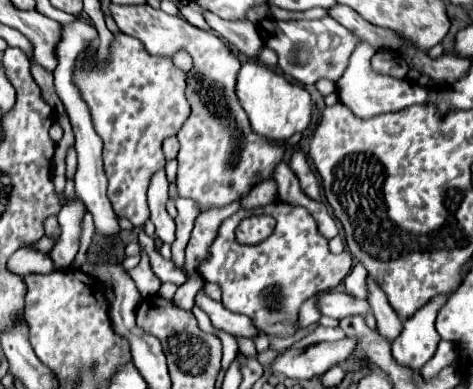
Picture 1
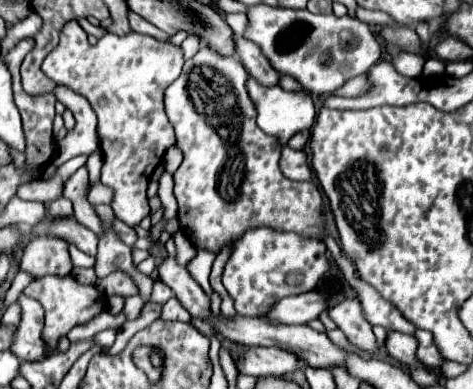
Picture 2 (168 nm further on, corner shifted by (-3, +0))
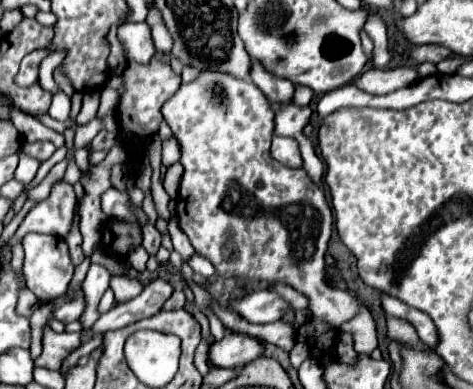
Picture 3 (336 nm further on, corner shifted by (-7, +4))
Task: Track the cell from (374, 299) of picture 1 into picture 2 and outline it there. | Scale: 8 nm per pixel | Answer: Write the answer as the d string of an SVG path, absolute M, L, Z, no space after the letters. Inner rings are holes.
M387 331L387 341L385 349L393 359L399 359L401 363L407 365L419 365L415 359L415 349L417 349L417 339L413 335L403 335L399 331Z

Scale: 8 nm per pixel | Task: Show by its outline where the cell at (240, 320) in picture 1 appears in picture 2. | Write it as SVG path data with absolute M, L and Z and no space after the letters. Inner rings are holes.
M199 251L195 253L195 257L187 263L187 271L191 273L191 277L203 287L203 291L207 293L207 297L211 297L213 289L209 285L209 273L211 273L211 265L215 261L215 251Z

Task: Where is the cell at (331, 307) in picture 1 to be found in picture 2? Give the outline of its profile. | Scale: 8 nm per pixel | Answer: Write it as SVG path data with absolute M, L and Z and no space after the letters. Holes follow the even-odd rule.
M311 291L311 293L293 295L277 301L273 311L267 315L267 319L277 319L287 325L293 325L293 323L305 325L313 319L319 319L319 315L327 309L329 309L327 297L317 291Z

